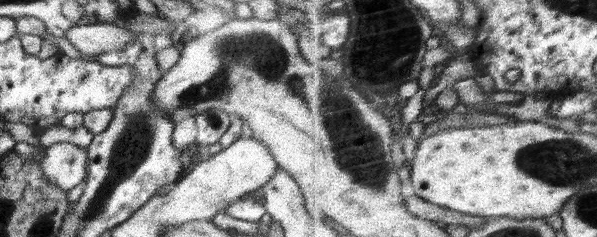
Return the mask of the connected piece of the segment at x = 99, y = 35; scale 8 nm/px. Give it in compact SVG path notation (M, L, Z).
M110 23L74 25L65 37L83 55L95 56L101 52L122 50L127 42L135 39L135 32Z

